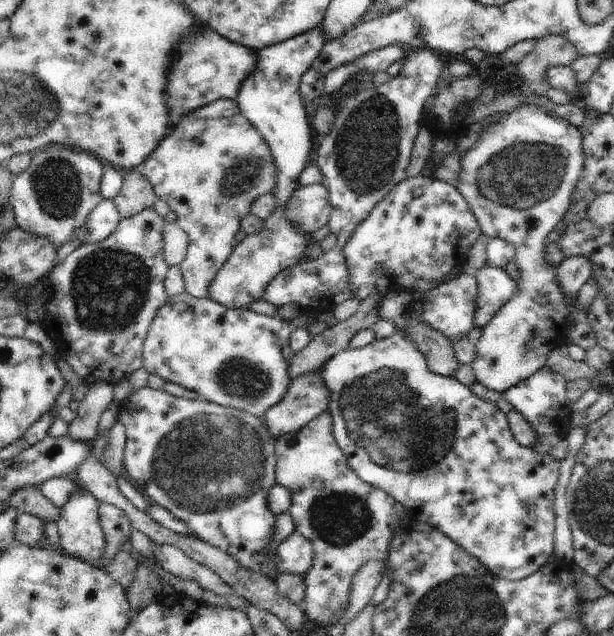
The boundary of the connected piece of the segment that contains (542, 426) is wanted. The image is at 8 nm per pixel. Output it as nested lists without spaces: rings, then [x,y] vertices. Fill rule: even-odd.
[[[547,365],[540,368],[525,380],[520,380],[511,388],[502,392],[502,396],[519,411],[523,418],[534,428],[538,441],[531,447],[538,453],[547,454],[561,440],[565,439],[572,428],[569,420],[572,403],[567,398],[568,380],[558,372],[552,371]]]

